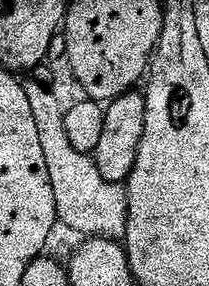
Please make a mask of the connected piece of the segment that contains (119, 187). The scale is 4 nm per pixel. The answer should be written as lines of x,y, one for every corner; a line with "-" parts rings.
27,80
23,85
25,94
29,94
29,110
33,110
33,122
37,122
37,134
41,138
41,150
45,153
45,166
49,166
49,179
53,186
56,199
56,214
58,223
75,232
80,232
83,238
102,238
104,240
122,241
127,235
127,190
122,183
107,182
97,170
94,159
85,153
78,153
65,134
65,126
61,119
61,107
55,101
55,96
43,84
35,80

